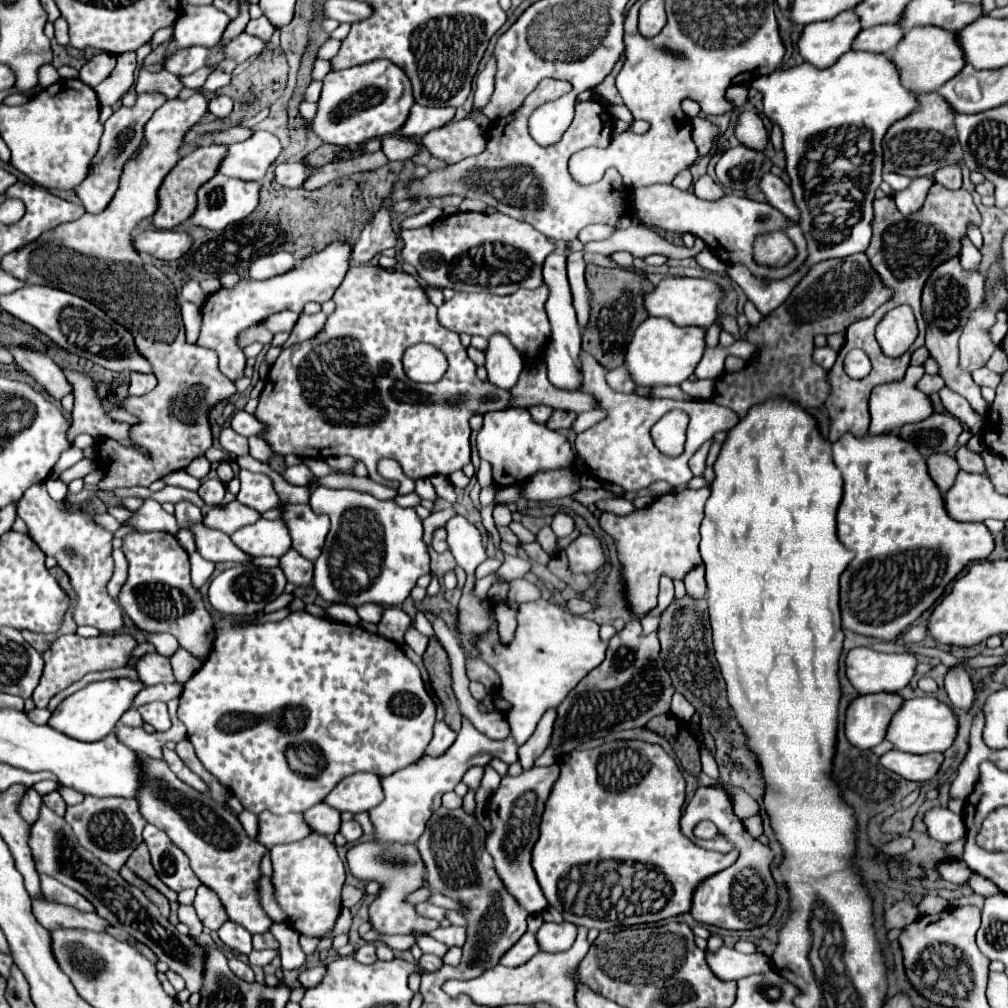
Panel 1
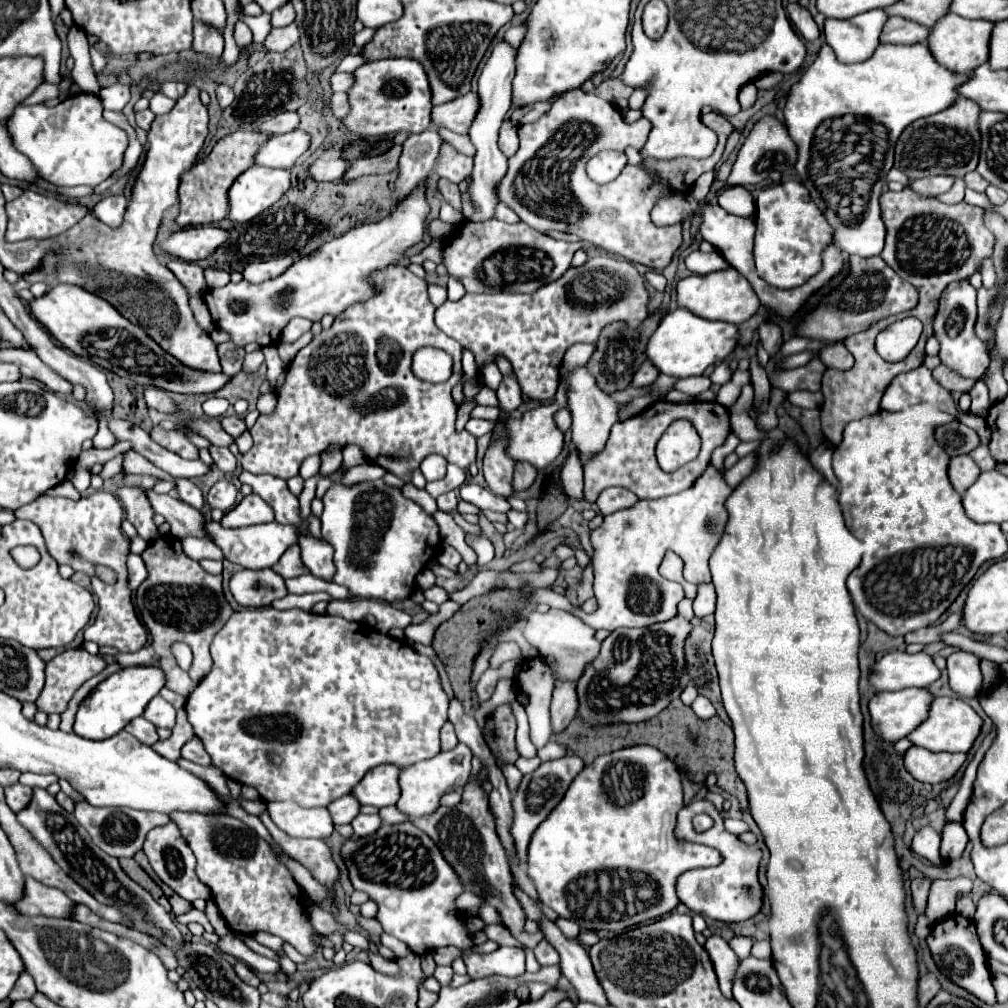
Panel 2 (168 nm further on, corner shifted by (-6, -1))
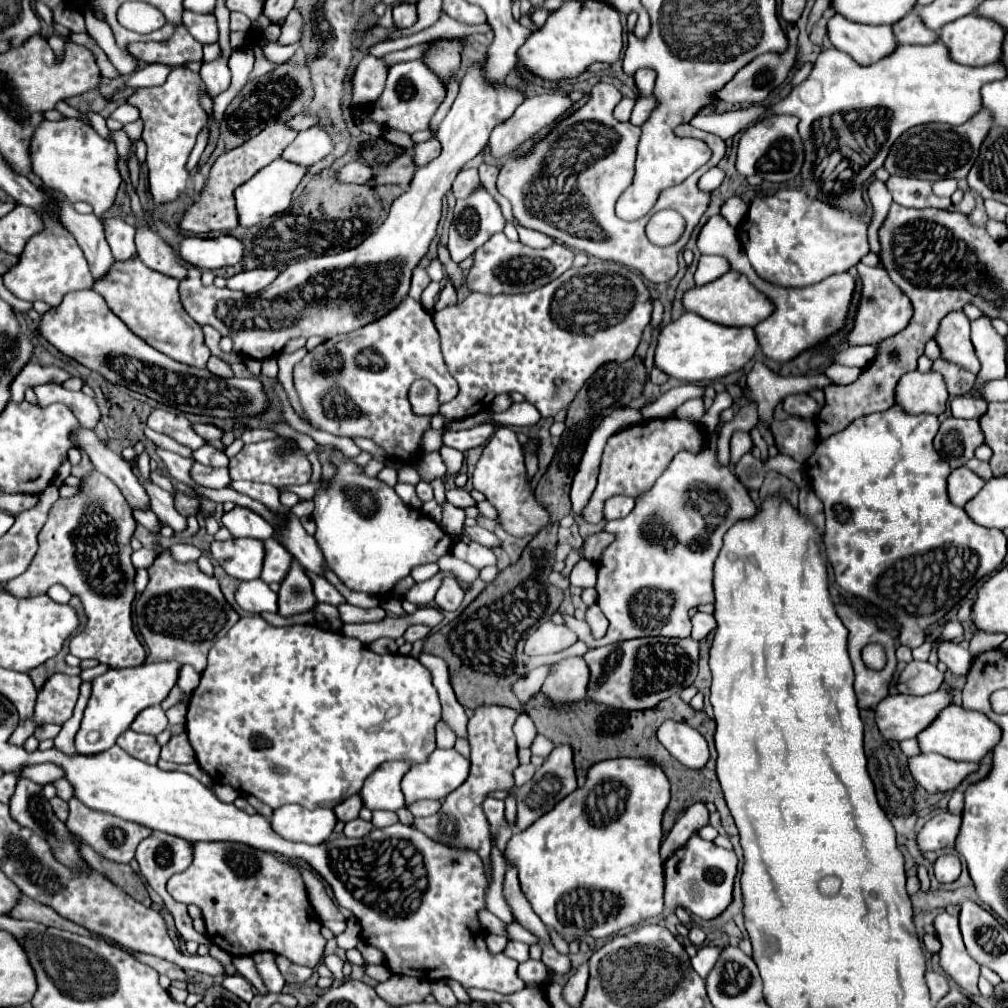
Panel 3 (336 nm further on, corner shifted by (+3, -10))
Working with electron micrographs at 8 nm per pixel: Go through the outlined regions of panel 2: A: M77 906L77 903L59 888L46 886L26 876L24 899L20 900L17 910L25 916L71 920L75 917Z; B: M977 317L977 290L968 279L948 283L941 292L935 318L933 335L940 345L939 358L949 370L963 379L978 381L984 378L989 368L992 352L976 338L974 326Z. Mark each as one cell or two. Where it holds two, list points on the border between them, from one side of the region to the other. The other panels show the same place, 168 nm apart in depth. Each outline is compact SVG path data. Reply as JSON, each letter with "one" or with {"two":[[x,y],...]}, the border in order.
{"A":"one","B":"one"}

